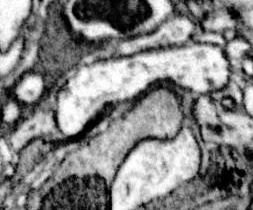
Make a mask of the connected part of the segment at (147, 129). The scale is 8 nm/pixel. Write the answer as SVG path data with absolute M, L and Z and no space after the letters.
M154 88L152 92L144 94L122 118L114 120L110 128L90 140L86 140L80 148L72 150L66 160L66 176L100 176L108 186L114 180L114 174L118 166L124 162L128 152L146 138L160 138L168 140L174 138L180 132L182 126L182 112L180 112L180 100L166 88Z

